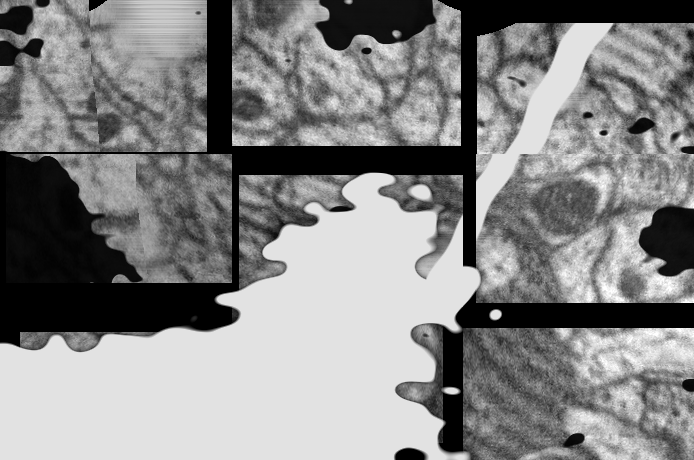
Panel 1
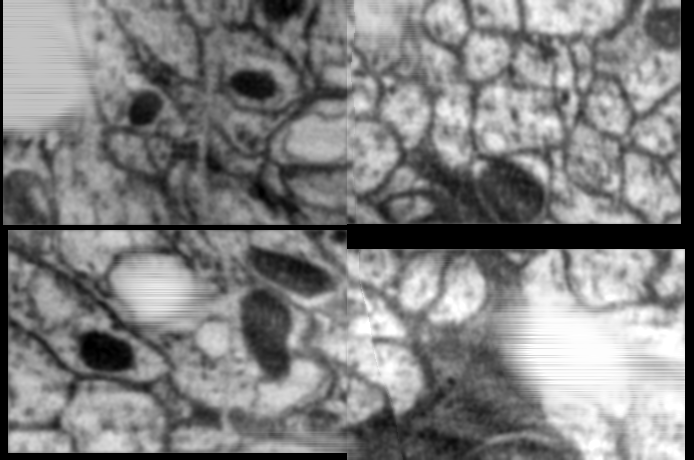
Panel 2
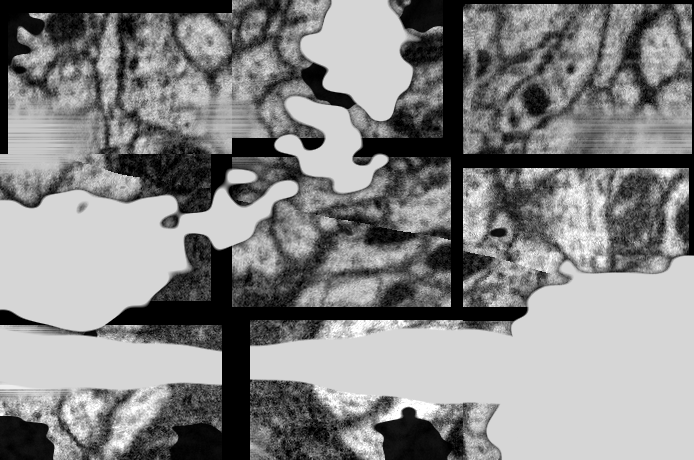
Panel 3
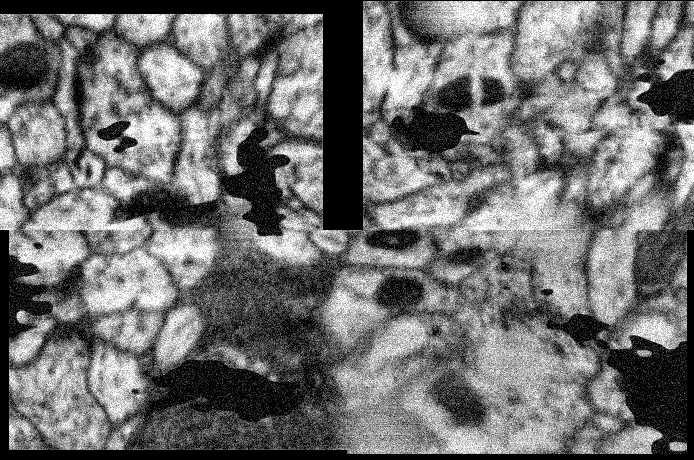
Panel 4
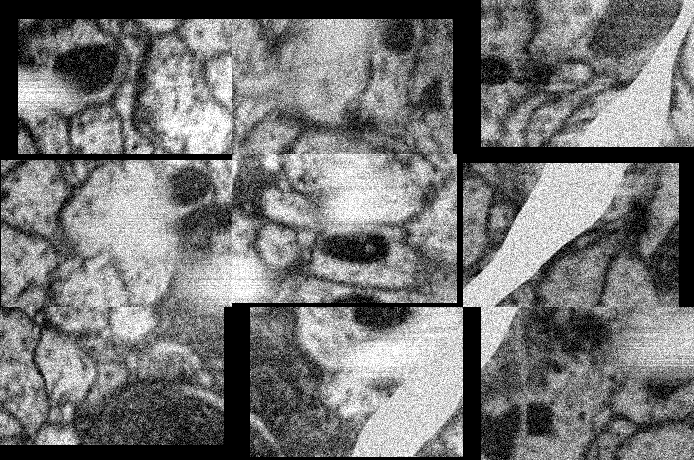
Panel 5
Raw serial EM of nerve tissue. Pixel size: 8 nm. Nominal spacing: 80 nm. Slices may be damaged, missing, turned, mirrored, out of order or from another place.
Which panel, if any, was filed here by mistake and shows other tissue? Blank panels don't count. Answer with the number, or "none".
none

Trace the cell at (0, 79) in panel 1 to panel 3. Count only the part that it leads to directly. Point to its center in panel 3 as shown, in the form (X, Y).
(660, 55)

